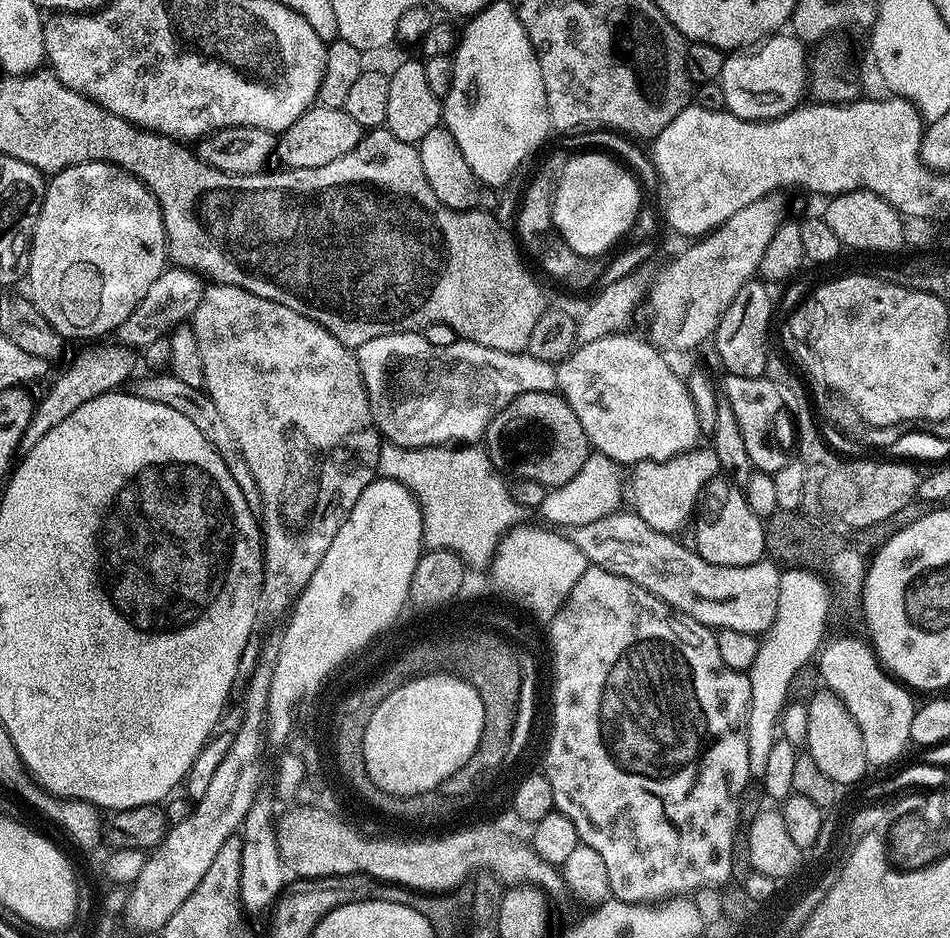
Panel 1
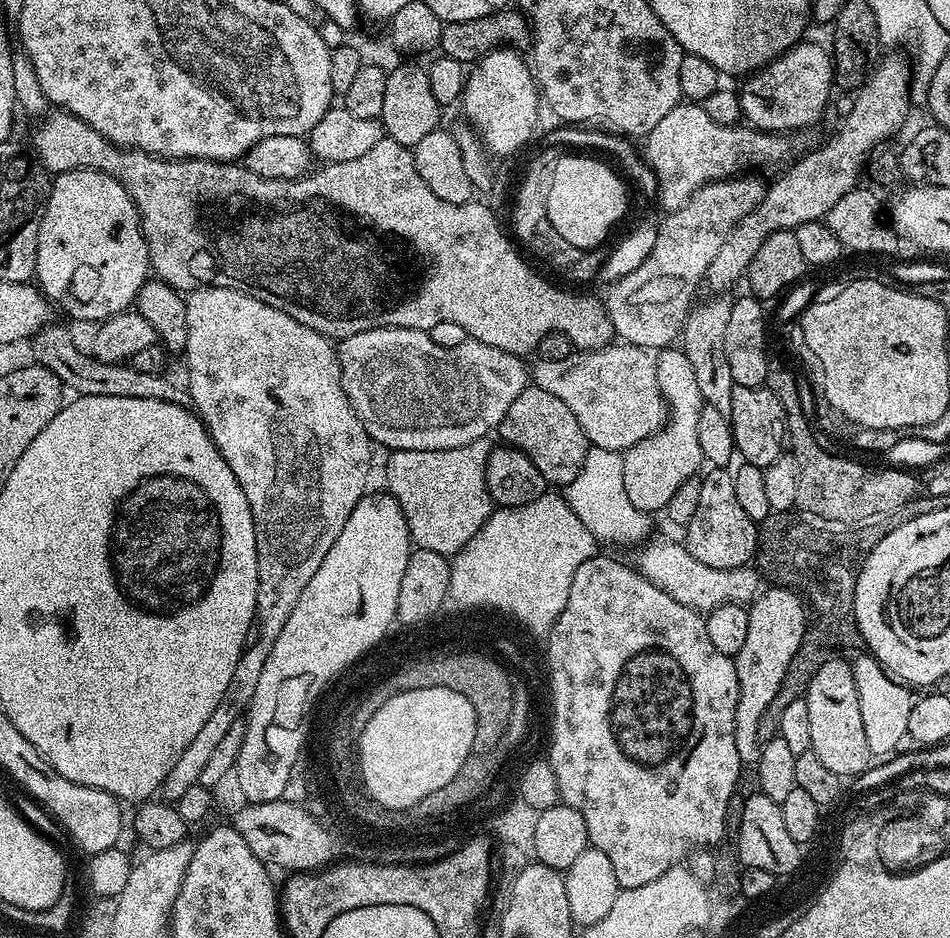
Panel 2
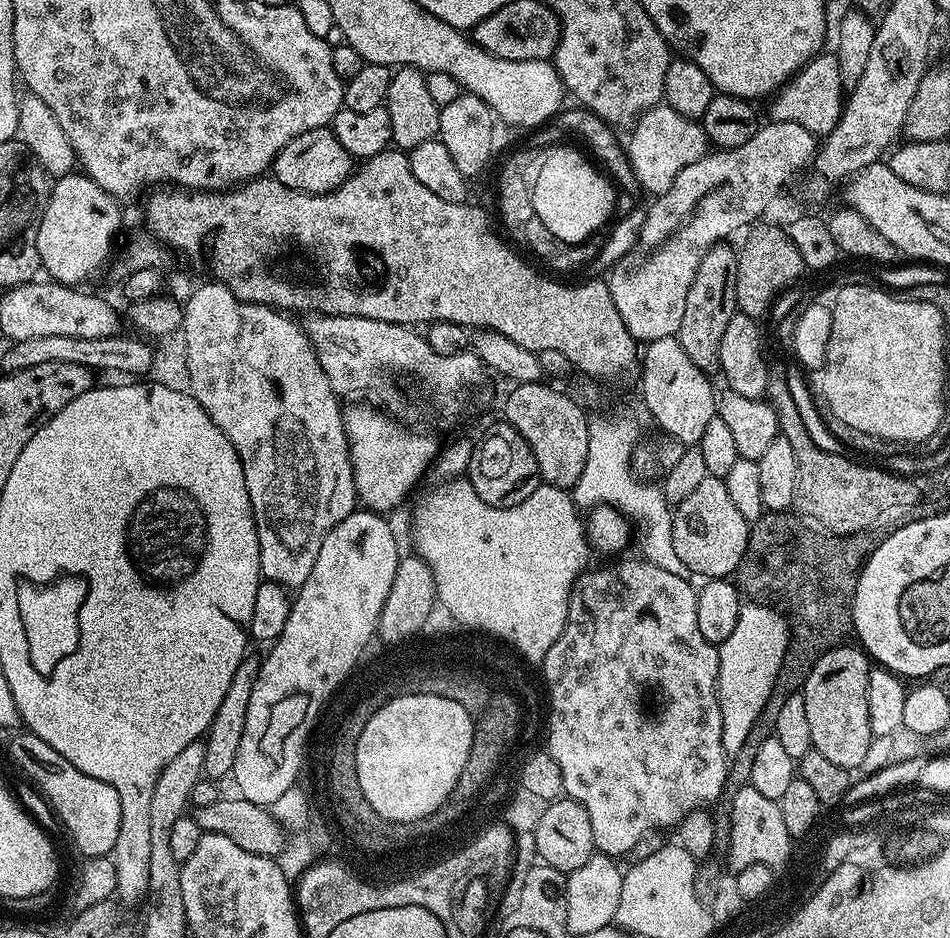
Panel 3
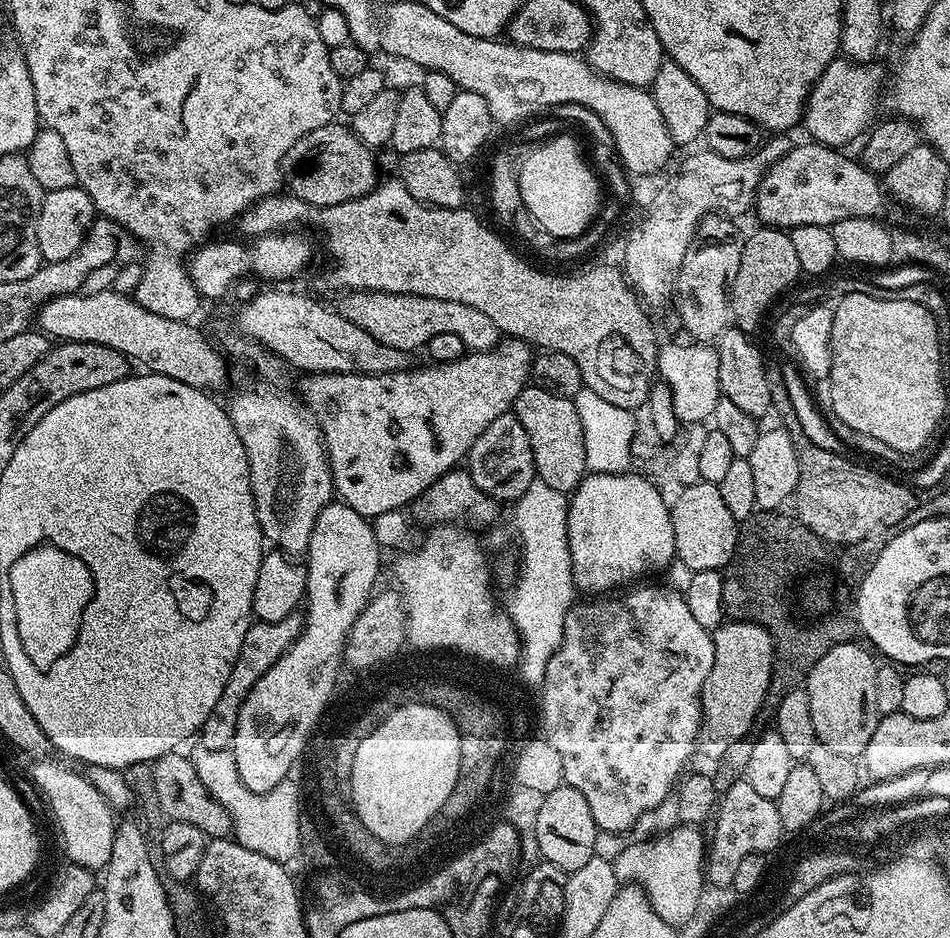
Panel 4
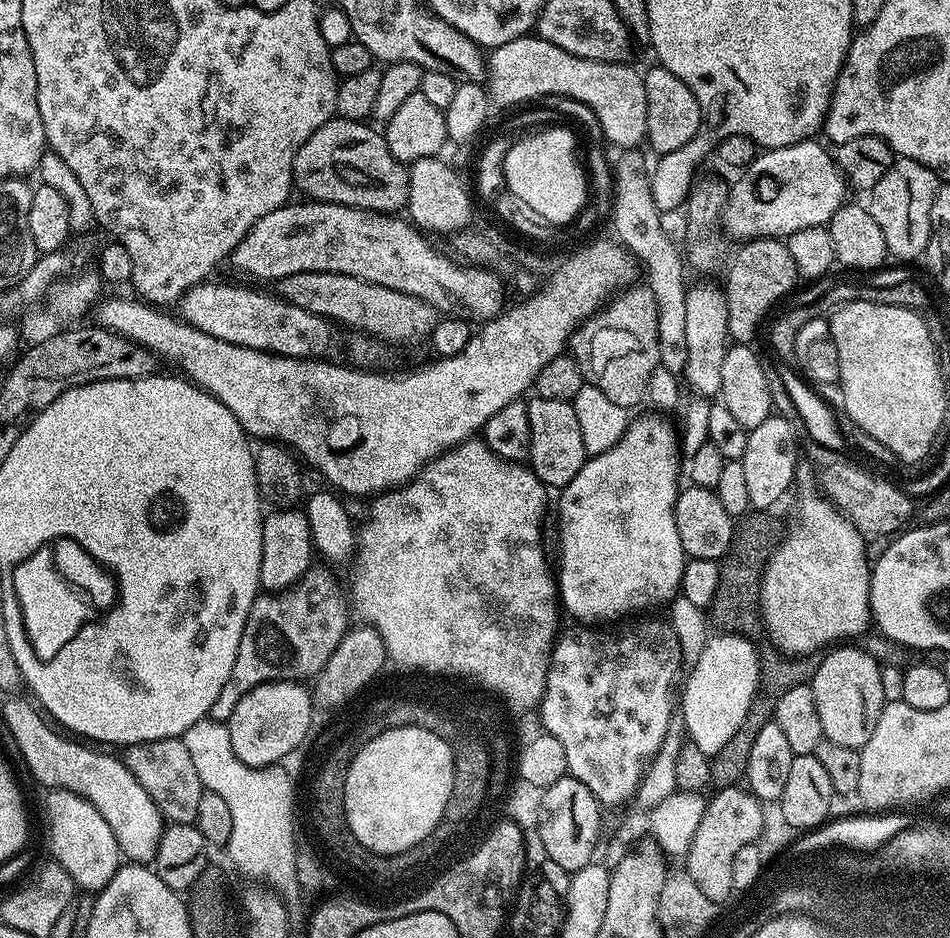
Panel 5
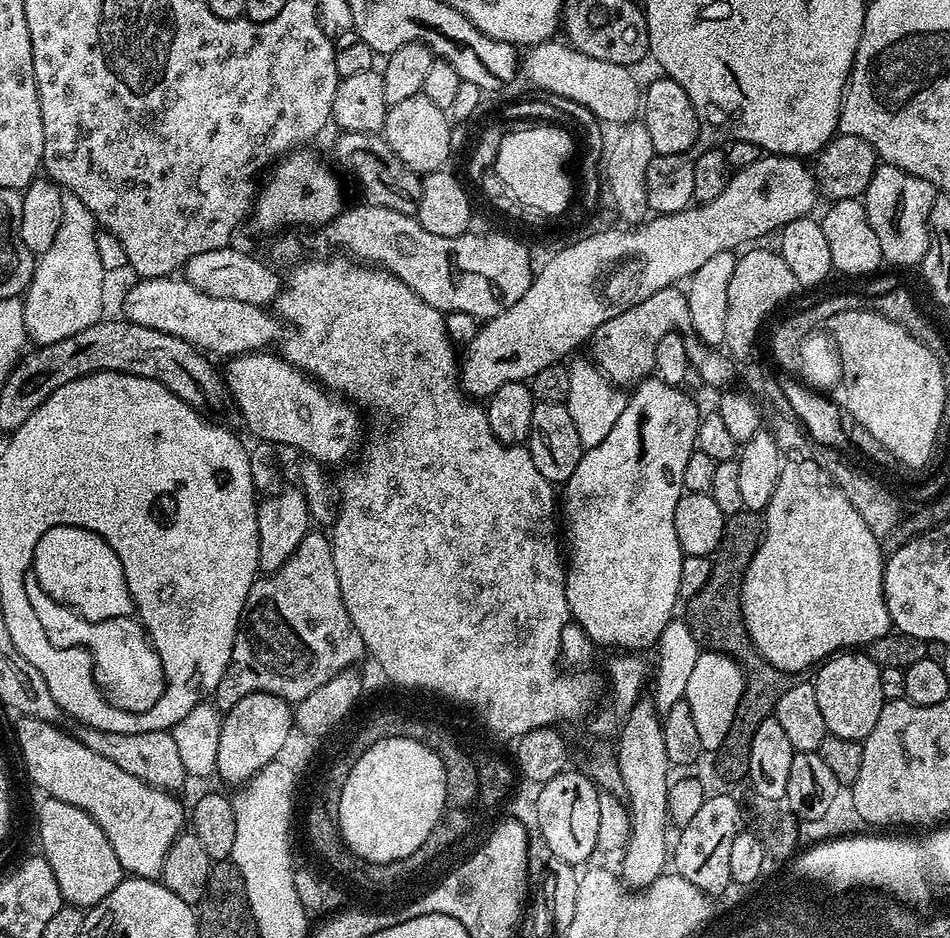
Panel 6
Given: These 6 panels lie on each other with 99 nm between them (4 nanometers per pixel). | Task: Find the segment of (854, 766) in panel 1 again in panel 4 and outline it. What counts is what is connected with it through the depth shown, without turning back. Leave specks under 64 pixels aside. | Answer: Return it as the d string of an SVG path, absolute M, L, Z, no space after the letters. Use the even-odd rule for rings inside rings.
M853 642L826 650L826 654L822 654L822 658L818 658L810 670L806 691L810 698L810 718L814 718L816 739L830 746L830 750L837 754L863 757L870 734L874 734L880 716L874 695L877 667L877 657L863 643Z

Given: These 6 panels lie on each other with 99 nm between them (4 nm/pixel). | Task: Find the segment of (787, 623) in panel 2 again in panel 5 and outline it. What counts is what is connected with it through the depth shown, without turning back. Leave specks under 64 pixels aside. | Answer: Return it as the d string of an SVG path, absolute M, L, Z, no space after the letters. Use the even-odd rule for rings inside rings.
M716 634L709 638L702 654L687 669L682 680L681 721L689 741L709 758L722 750L748 717L761 684L757 645L744 636L731 634Z

